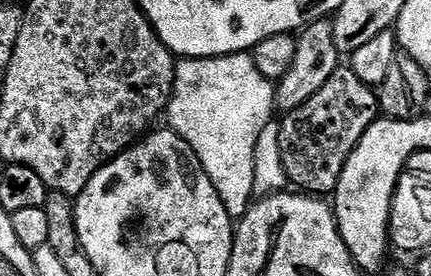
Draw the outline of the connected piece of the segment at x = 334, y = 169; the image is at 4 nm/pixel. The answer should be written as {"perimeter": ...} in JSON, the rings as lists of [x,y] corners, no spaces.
{"perimeter":[[[350,66],[340,67],[310,102],[283,117],[280,149],[289,181],[308,194],[335,193],[350,154],[354,154],[368,127],[377,120],[379,108],[377,89],[362,82]]]}

